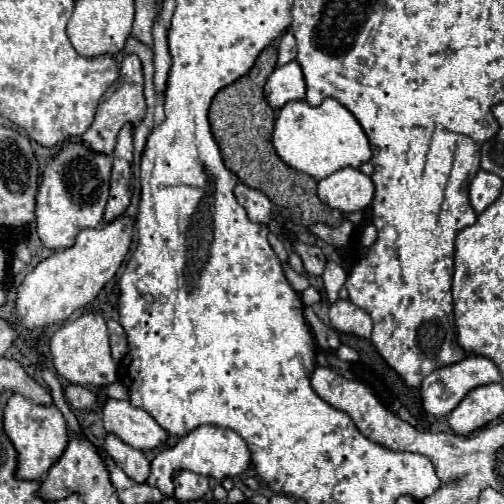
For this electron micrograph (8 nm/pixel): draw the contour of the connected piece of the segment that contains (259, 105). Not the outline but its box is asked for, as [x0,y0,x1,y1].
[210,46,342,226]

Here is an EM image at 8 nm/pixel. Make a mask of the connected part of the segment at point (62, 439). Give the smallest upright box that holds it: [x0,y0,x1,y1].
[4,394,68,480]

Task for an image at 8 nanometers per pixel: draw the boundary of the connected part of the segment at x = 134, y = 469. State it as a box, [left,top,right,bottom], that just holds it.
[104,434,150,482]

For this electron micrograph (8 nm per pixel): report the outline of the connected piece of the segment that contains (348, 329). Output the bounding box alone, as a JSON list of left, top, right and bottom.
[330,300,372,338]

